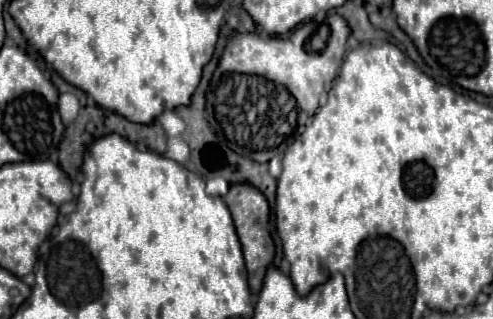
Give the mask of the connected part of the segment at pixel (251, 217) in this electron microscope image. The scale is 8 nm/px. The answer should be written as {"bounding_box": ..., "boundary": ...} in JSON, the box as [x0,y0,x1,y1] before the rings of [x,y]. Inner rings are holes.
{"bounding_box":[223,184,275,294],"boundary":[[[233,184],[229,188],[229,192],[223,196],[223,200],[225,200],[227,208],[231,210],[233,224],[235,224],[239,242],[241,242],[245,266],[249,272],[249,288],[253,294],[257,294],[261,290],[265,270],[273,262],[273,254],[275,254],[275,246],[273,246],[273,240],[269,234],[269,204],[267,204],[265,196],[251,184]]]}

